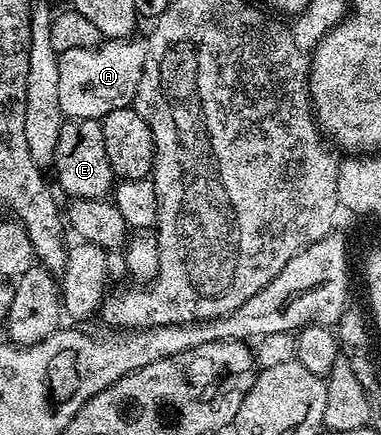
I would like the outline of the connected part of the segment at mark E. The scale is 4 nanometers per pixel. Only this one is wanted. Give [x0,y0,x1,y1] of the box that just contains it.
[52,119,116,199]

